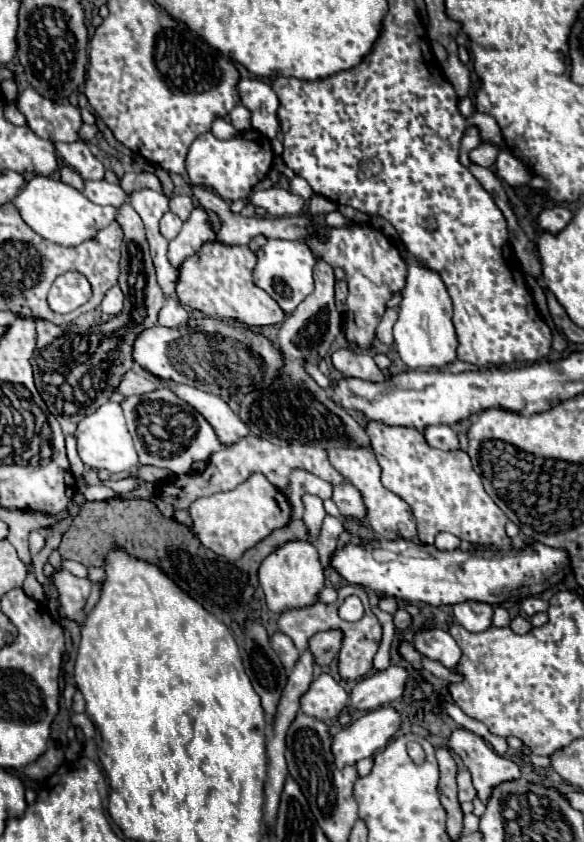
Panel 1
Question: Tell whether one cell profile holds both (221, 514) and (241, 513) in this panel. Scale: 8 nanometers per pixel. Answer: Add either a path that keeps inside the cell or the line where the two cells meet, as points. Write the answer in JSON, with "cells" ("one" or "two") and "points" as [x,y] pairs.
{"cells":"one","points":[[231,510]]}

